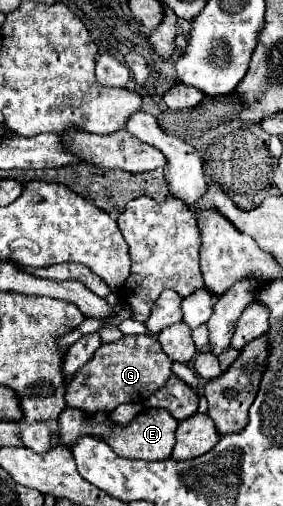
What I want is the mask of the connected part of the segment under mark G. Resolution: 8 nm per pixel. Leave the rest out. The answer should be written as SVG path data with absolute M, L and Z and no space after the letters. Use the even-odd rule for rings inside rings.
M123 336L115 344L101 344L101 348L93 354L93 358L83 364L75 378L67 384L67 406L83 410L83 414L91 416L95 412L109 412L125 402L143 402L151 394L155 394L163 384L173 376L171 360L161 350L157 336Z

